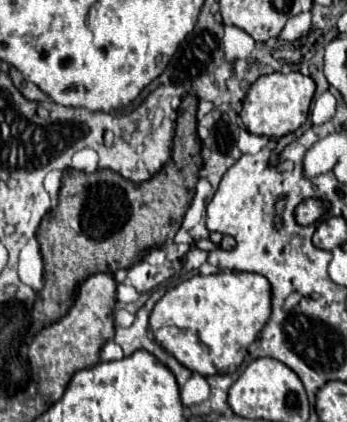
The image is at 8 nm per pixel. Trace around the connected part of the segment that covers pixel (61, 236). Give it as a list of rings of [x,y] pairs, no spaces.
[[[194,95],[182,99],[172,147],[174,161],[166,163],[150,181],[136,184],[108,169],[98,169],[94,173],[82,173],[76,169],[64,171],[56,217],[52,209],[38,229],[38,243],[44,261],[44,291],[50,293],[60,307],[72,305],[76,287],[90,275],[116,273],[120,267],[132,267],[132,263],[142,259],[144,249],[148,251],[154,245],[172,241],[190,207],[198,171],[202,169],[200,141],[196,135],[196,107],[198,99]]]

